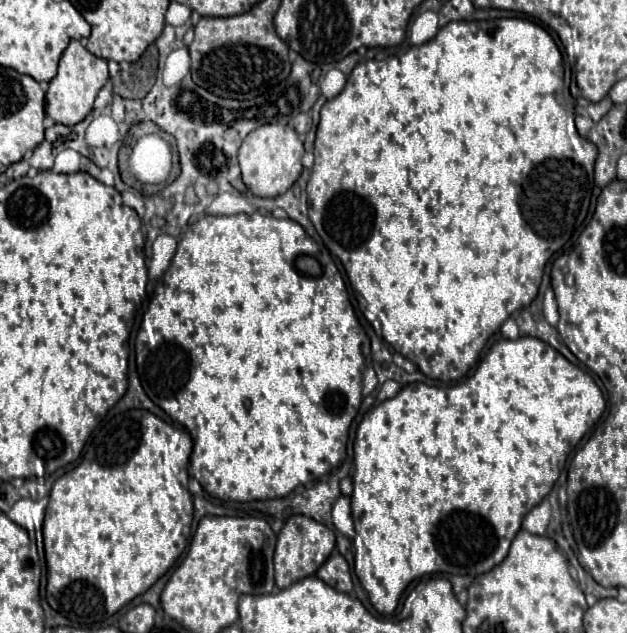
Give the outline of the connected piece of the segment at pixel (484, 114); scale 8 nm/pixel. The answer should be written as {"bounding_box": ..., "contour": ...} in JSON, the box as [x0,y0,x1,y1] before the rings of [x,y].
{"bounding_box":[306,18,597,382],"contour":[[[523,18],[461,20],[449,22],[433,40],[411,46],[401,56],[357,64],[349,74],[343,92],[327,100],[321,108],[315,140],[315,166],[306,187],[309,218],[323,244],[343,262],[359,307],[377,335],[429,378],[445,382],[465,378],[477,364],[489,336],[493,336],[517,308],[525,308],[533,302],[547,260],[556,253],[561,256],[569,252],[577,242],[571,237],[585,221],[591,199],[594,199],[591,192],[597,146],[579,136],[573,122],[574,109],[563,98],[564,87],[561,52],[549,32],[539,24]]]}

